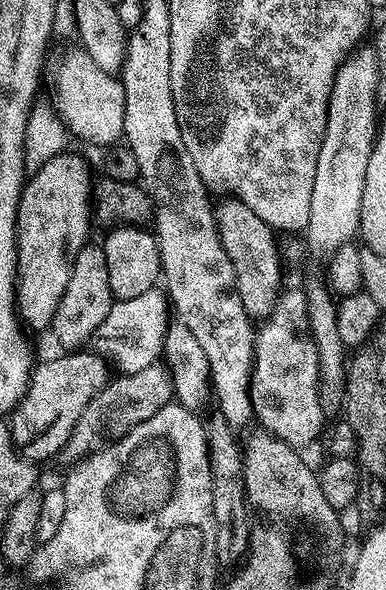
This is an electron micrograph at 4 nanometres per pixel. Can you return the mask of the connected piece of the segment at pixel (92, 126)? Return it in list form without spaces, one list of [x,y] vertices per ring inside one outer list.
[[[72,47],[72,52],[63,56],[63,61],[55,68],[55,104],[53,110],[61,117],[63,124],[67,127],[72,137],[80,136],[91,144],[103,144],[111,146],[116,143],[115,139],[123,136],[123,123],[125,122],[125,90],[122,79],[118,75],[101,70],[89,54],[85,54],[82,48]]]

